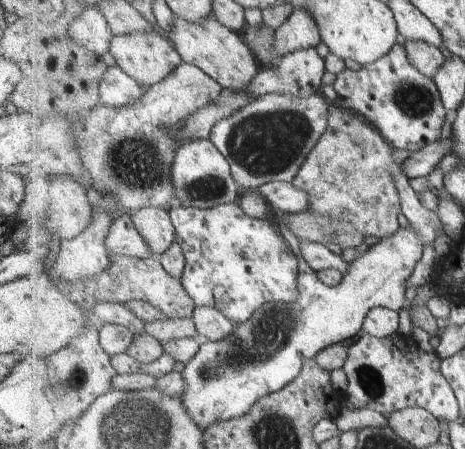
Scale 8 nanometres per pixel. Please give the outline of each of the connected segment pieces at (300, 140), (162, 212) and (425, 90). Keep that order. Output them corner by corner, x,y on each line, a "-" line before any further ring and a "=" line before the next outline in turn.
275,92
251,101
221,120
210,139
232,164
233,178
243,192
256,192
273,181
293,183
305,159
329,128
331,103
321,93
301,98
289,92
=
149,206
134,212
132,218
155,257
161,256
173,246
176,228
168,209
=
398,43
393,47
389,54
385,54
383,58
373,62
373,64
361,65
358,70
350,70
345,68
343,72
336,75
333,88
336,91
336,99
334,103
339,104
348,111
361,116
369,126
372,126
393,146
399,150
411,150
412,152
420,151
425,146
439,141
443,134
443,124
445,124
446,108
440,89
438,88
434,78
425,76
409,60
406,47

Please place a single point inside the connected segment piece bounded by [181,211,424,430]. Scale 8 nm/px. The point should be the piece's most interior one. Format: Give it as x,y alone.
227,379

